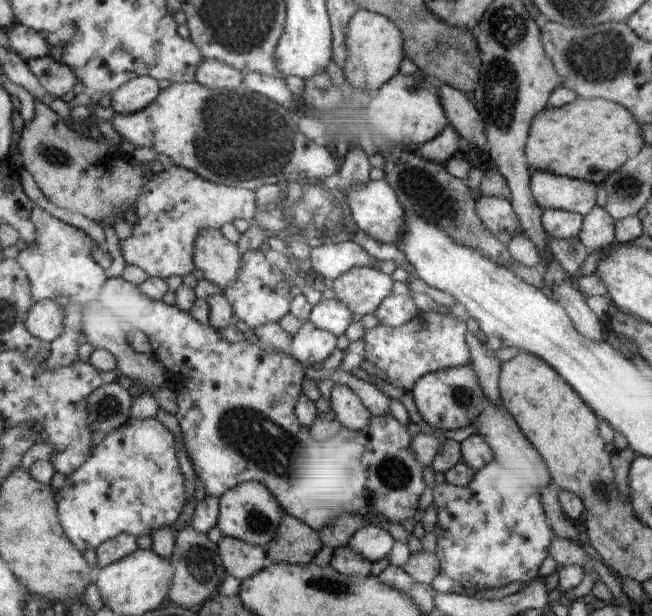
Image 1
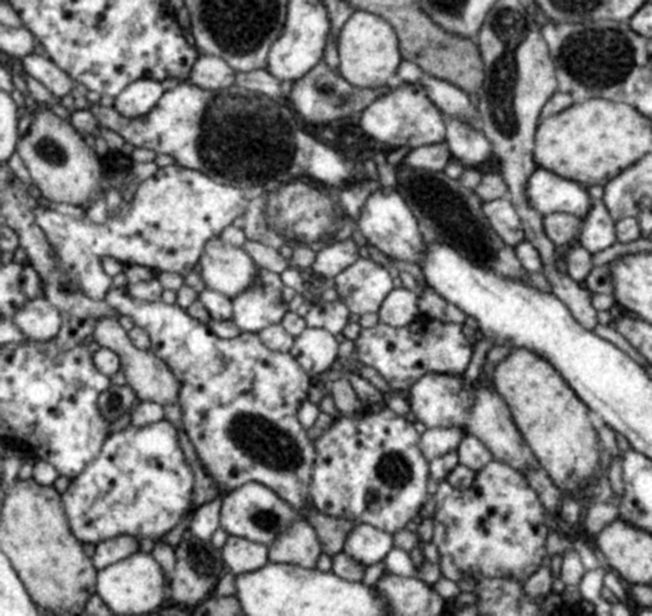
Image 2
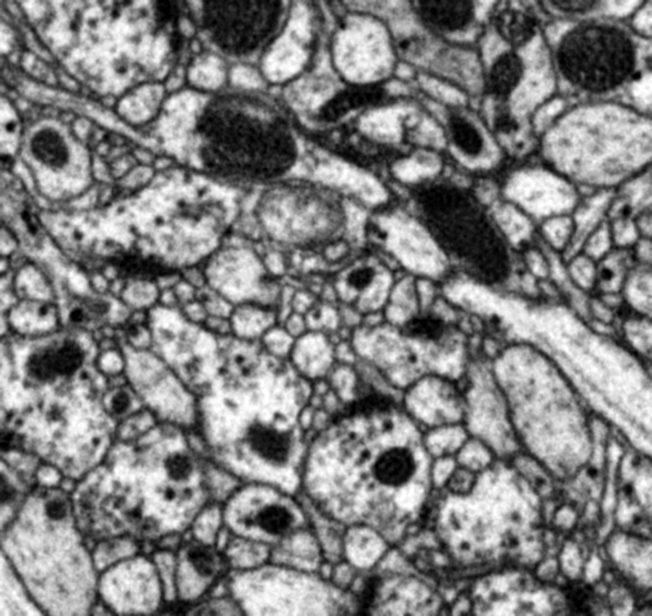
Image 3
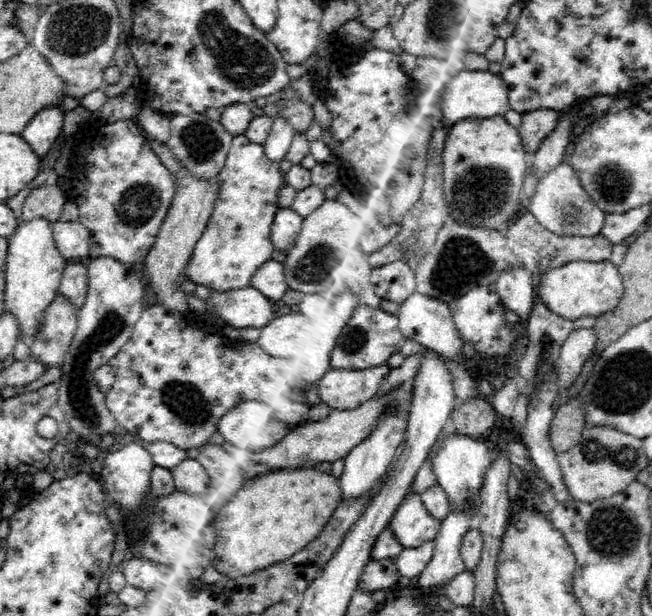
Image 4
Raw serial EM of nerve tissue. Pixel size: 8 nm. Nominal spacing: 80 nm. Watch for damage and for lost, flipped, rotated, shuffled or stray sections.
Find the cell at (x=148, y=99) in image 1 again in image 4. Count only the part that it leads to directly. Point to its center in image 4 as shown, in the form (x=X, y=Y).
(x=480, y=95)

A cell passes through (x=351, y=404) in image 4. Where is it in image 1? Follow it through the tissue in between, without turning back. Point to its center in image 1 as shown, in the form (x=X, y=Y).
(x=398, y=311)

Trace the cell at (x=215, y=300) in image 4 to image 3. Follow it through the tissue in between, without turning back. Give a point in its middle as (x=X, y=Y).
(x=314, y=354)

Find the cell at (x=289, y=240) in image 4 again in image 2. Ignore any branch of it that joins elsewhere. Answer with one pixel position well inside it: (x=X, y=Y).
(x=258, y=309)

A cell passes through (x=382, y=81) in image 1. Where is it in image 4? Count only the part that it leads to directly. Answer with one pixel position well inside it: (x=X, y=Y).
(x=583, y=290)

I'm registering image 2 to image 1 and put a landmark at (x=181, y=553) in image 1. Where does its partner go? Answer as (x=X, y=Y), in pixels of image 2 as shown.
(x=181, y=553)

